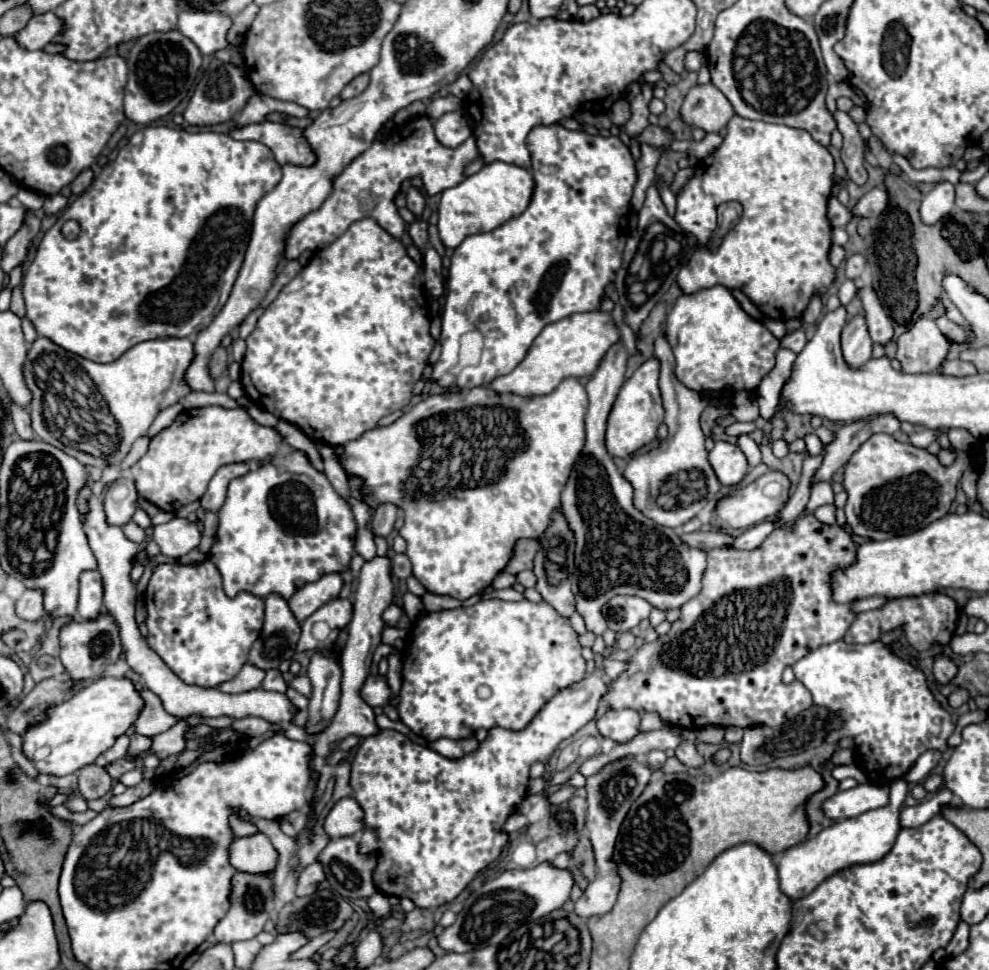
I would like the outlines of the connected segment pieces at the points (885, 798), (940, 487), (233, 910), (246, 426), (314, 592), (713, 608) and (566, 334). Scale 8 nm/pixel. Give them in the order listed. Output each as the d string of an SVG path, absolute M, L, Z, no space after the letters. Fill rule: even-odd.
M859 784L851 790L837 792L831 798L827 798L821 808L823 814L831 820L845 820L859 816L863 812L887 806L889 802L889 788L887 786L875 786L875 784Z
M873 434L845 464L843 488L847 492L845 516L849 528L857 536L887 540L929 526L949 512L957 482L967 466L970 466L967 454L959 454L955 464L945 468L927 450L901 444L889 434Z
M235 872L235 876L231 878L231 894L229 894L229 902L231 908L225 914L225 918L215 926L215 940L225 942L225 944L233 944L239 940L249 940L255 938L261 930L263 924L269 918L273 904L273 872L271 874L247 874L247 872Z
M195 408L185 410L179 418L151 438L147 454L131 466L137 492L155 504L159 510L177 512L181 506L199 500L211 476L225 464L233 462L263 462L275 456L283 446L283 438L275 428L267 428L249 418L243 408Z
M325 574L323 578L319 578L317 582L311 582L303 588L299 588L291 598L289 598L289 606L291 612L295 614L295 618L299 622L303 622L305 618L309 618L319 606L327 604L329 600L337 598L339 592L343 588L343 578L341 574Z
M803 514L799 516L797 524L793 528L775 528L767 540L755 548L755 550L735 550L735 548L713 548L707 550L707 568L703 572L703 586L699 590L699 594L695 598L691 598L691 602L683 604L681 608L681 616L671 624L671 630L665 636L659 636L655 642L643 644L629 660L627 660L627 670L621 672L617 676L617 680L611 680L607 686L607 694L603 696L603 700L609 704L609 708L635 708L635 710L645 710L645 712L655 712L661 716L661 720L669 726L677 726L677 728L687 728L687 730L695 730L695 728L705 728L709 724L713 726L757 726L757 724L765 724L765 726L781 726L785 720L793 718L795 714L807 710L813 706L811 694L807 688L803 688L801 682L799 688L795 686L787 686L781 680L783 668L795 664L799 658L807 656L809 652L817 650L823 644L831 644L837 640L843 640L845 632L849 630L849 626L855 620L855 612L853 612L853 602L849 604L837 604L833 600L833 588L831 588L831 578L837 570L845 570L847 566L855 564L855 556L857 556L857 546L851 540L851 536L839 528L839 526L827 526L821 524L813 514Z
M595 310L595 312L583 312L583 314L571 314L559 322L547 324L541 334L531 344L527 356L511 374L495 378L489 386L495 392L511 392L519 396L541 396L549 394L557 388L557 384L567 376L591 376L599 362L603 360L603 354L607 354L609 346L613 346L619 340L619 328L615 326L611 314Z

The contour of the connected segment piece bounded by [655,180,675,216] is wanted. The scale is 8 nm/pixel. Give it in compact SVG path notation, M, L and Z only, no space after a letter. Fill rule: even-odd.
M655 180L655 186L659 188L659 194L661 194L663 204L667 206L667 212L673 216L673 212L675 212L675 194L673 194L667 186L661 186L661 184L659 184L659 180Z

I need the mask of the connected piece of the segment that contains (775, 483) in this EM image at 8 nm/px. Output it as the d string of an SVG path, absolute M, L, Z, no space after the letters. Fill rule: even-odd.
M769 470L755 482L747 484L745 488L733 490L731 496L721 498L713 510L711 524L719 528L751 528L767 518L773 518L789 500L789 488L791 488L791 480L781 470Z

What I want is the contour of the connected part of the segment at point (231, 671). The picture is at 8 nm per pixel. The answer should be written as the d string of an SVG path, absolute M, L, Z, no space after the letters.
M209 558L199 564L157 564L145 590L145 606L149 648L157 652L161 660L171 668L171 672L177 674L183 682L201 688L217 688L219 684L231 680L247 662L251 644L257 640L263 626L263 600L249 592L239 592L235 600L229 598L223 592L217 566Z

